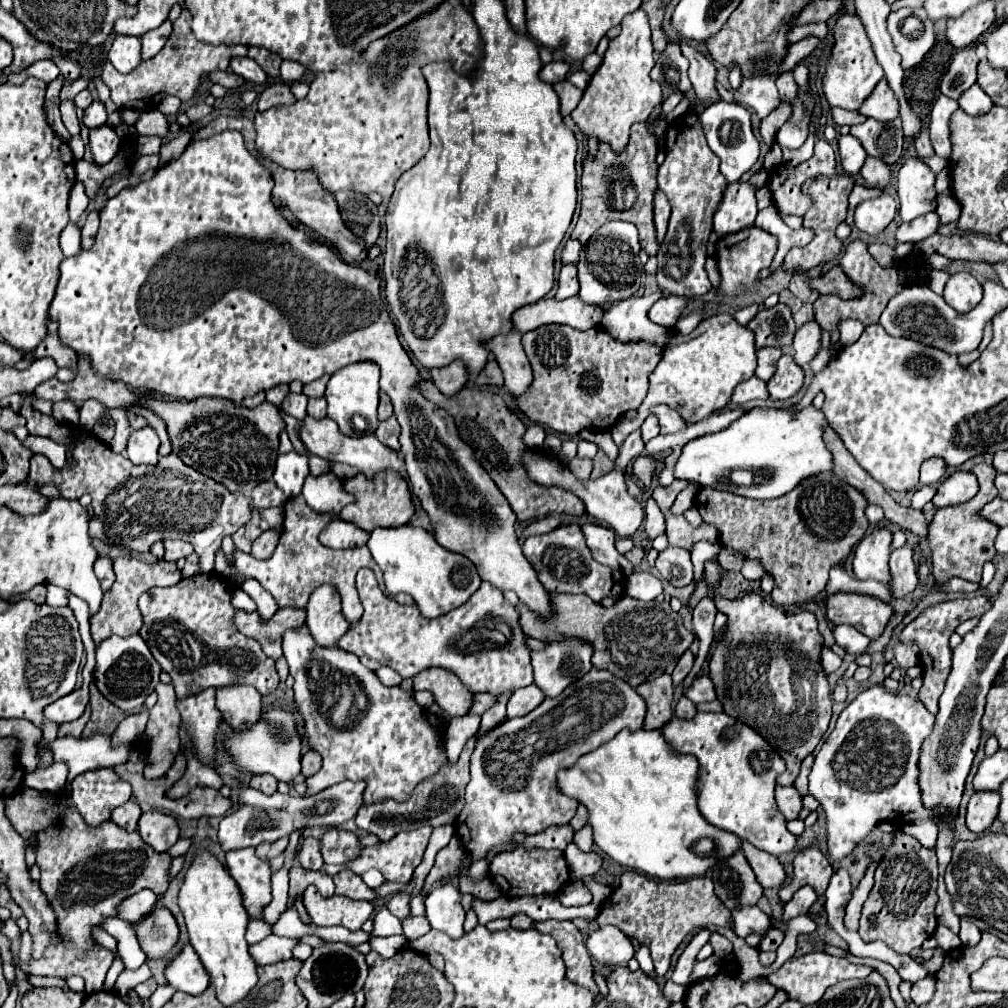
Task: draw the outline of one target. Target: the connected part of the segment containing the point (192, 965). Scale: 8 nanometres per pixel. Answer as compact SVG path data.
M187 944L183 948L183 952L171 960L171 964L165 970L167 982L181 992L199 996L207 990L209 986L209 978L207 972L203 970L203 964L199 962L199 956L195 954L195 950Z

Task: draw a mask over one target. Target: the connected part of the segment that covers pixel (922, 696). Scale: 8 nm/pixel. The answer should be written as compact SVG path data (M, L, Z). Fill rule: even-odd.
M975 596L975 598L961 598L961 600L951 600L951 602L939 602L935 606L925 608L913 622L909 622L903 632L901 632L901 642L905 644L917 644L919 648L919 656L921 656L921 668L919 666L911 667L906 674L909 678L921 678L923 674L923 686L919 690L919 700L925 704L925 708L933 714L937 714L937 702L939 696L945 688L947 676L951 672L951 660L953 660L953 648L949 646L949 636L955 632L955 628L975 616L985 614L991 608L993 600L989 596Z

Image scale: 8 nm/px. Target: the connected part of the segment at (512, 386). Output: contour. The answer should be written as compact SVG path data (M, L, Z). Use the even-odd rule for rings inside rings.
M513 330L513 334L507 336L495 336L487 342L489 350L495 354L503 376L505 376L505 388L515 396L523 396L529 386L533 384L533 370L531 364L521 348L521 332Z

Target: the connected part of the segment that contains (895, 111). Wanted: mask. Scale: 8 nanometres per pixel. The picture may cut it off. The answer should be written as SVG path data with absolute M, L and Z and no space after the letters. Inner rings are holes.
M885 78L875 86L875 90L869 94L867 102L863 102L859 112L879 122L891 122L899 116L899 102L895 94L891 94L891 88L887 86Z

